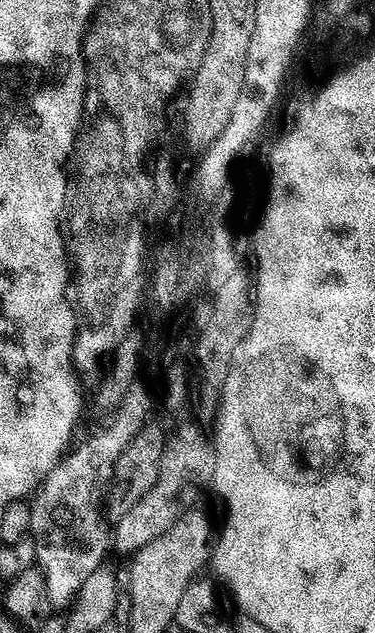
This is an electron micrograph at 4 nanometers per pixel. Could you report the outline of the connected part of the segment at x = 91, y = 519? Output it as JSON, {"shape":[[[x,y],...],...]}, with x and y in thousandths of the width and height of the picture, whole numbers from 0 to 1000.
{"shape":[[[365,618],[347,619],[309,646],[312,665],[293,668],[291,679],[232,692],[219,703],[197,701],[83,780],[83,790],[75,793],[83,807],[77,848],[88,856],[96,897],[107,899],[125,921],[133,957],[152,959],[160,949],[181,951],[203,945],[208,934],[227,926],[227,916],[248,910],[253,900],[272,897],[269,885],[277,883],[280,872],[293,872],[296,829],[293,825],[280,825],[280,817],[285,818],[285,780],[301,765],[301,739],[317,719],[328,719],[328,706],[339,706],[347,694],[376,679],[389,664],[384,659],[387,640],[376,635],[373,624]]]}

